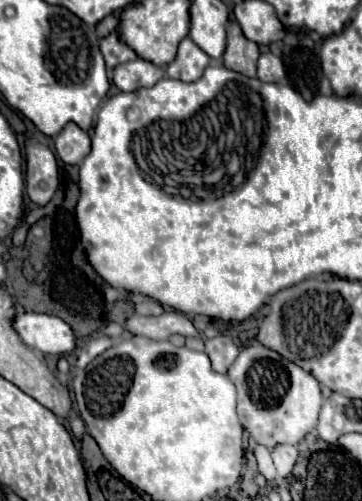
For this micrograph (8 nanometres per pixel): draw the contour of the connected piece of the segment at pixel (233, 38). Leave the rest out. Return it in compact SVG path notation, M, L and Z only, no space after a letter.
M237 22L227 24L227 50L223 56L225 68L233 68L235 72L241 72L243 76L255 76L257 74L257 60L259 60L259 48L255 42L247 40L241 32L241 26Z

